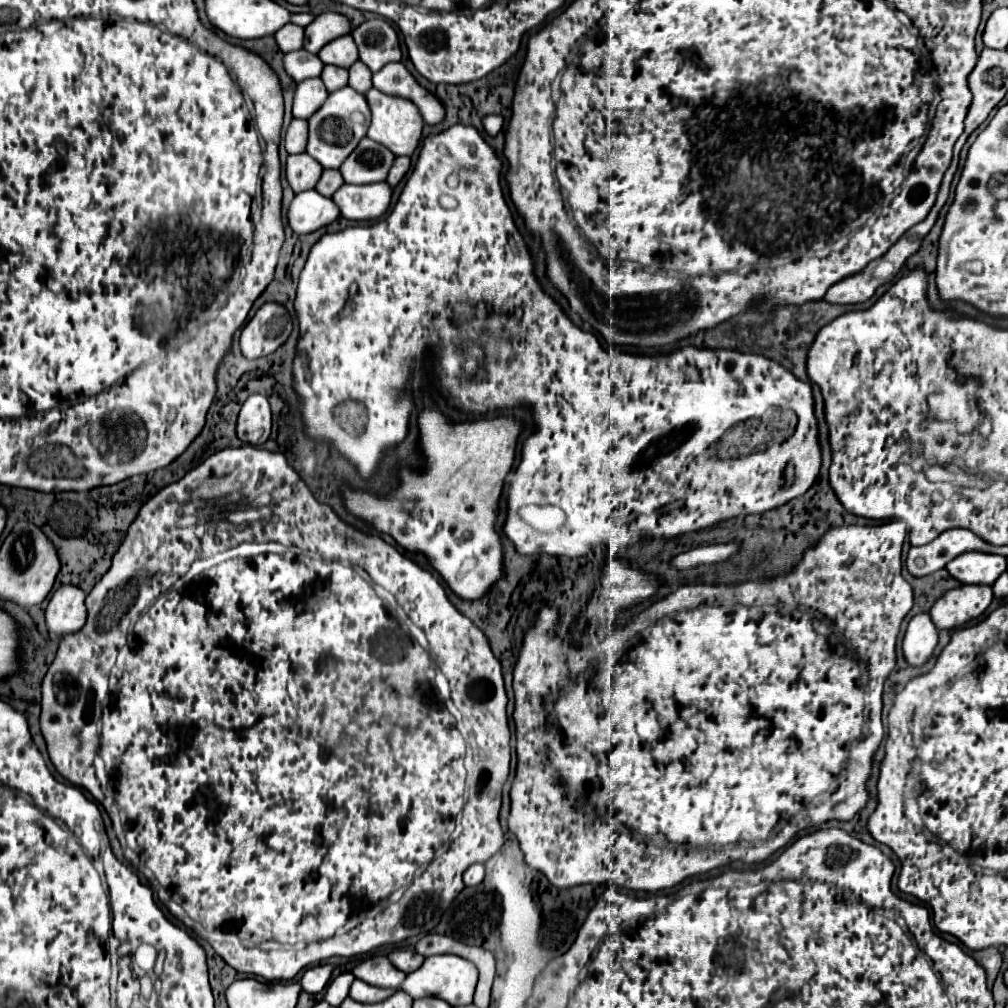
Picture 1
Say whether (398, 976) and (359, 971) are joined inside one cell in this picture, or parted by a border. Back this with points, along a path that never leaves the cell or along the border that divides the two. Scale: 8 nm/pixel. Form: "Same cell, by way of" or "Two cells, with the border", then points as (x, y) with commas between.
Same cell, by way of (379, 976)

